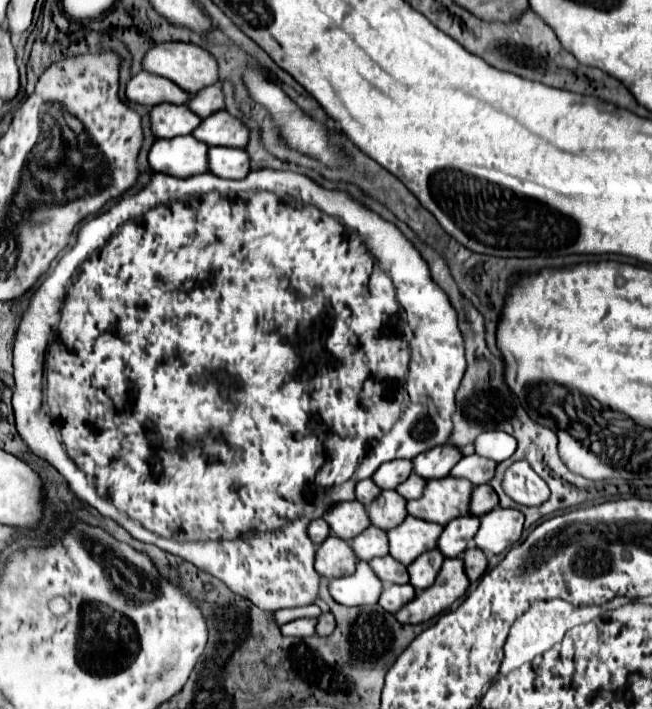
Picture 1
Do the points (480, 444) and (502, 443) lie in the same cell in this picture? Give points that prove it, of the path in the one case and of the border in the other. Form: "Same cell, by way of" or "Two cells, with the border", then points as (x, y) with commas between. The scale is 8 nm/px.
Same cell, by way of (491, 444)

